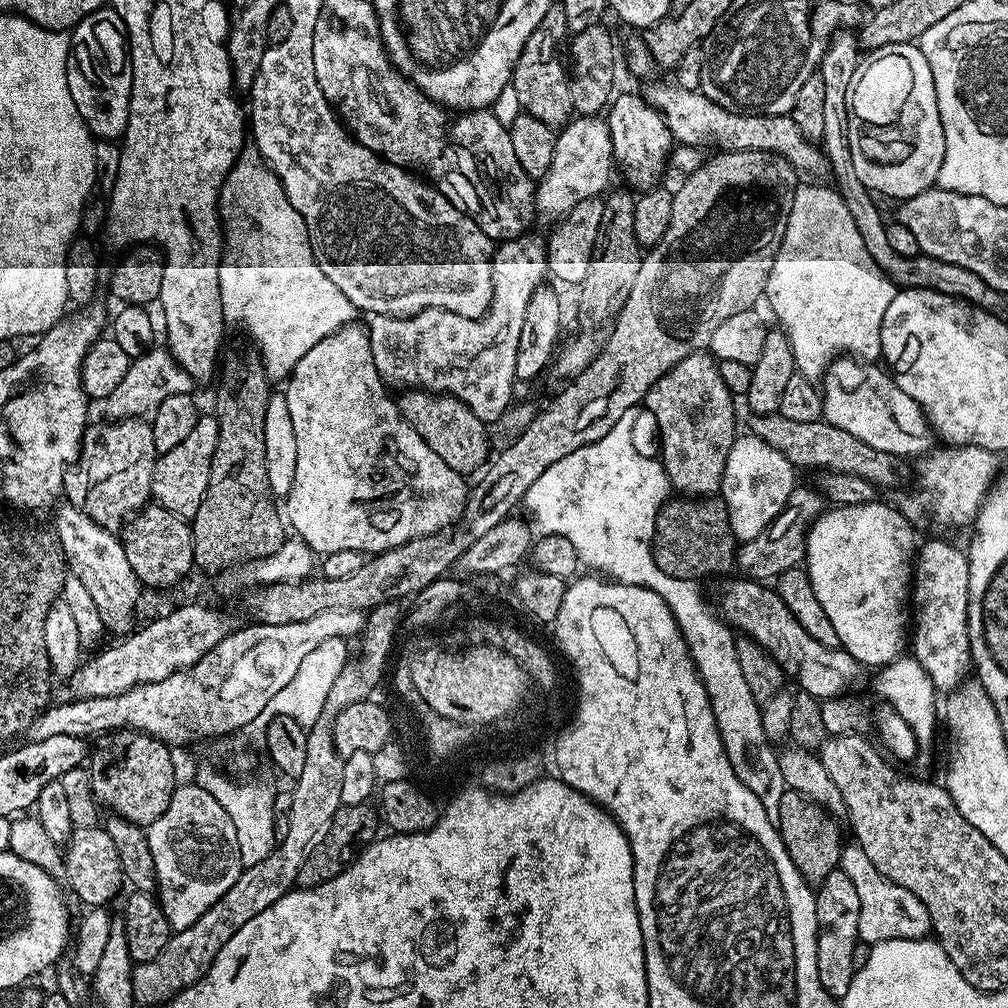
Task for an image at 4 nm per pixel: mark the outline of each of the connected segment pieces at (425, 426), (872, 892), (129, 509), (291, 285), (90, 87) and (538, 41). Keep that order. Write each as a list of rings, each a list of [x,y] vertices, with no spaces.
[[[408,390],[399,397],[400,412],[422,434],[426,446],[446,462],[453,470],[469,474],[475,468],[483,469],[488,456],[488,432],[485,421],[479,420],[467,406],[455,396],[445,396],[439,392],[427,390]]]
[[[849,843],[840,853],[840,869],[850,874],[850,882],[858,889],[858,934],[861,941],[881,944],[887,940],[923,940],[932,932],[932,919],[926,906],[910,890],[890,882],[866,858],[866,850]]]
[[[147,419],[103,423],[93,423],[85,431],[84,443],[80,445],[80,459],[64,474],[63,495],[67,503],[80,508],[98,526],[116,530],[149,503],[158,453],[152,425]]]
[[[246,146],[240,151],[240,159],[224,180],[218,207],[227,252],[218,270],[225,325],[244,328],[245,334],[256,343],[255,351],[264,364],[264,375],[269,381],[287,381],[298,358],[302,358],[306,350],[318,346],[322,338],[337,332],[342,325],[353,323],[358,309],[346,294],[342,294],[342,290],[338,290],[338,286],[334,286],[334,282],[330,282],[330,278],[326,278],[326,274],[322,274],[312,253],[302,214],[290,206],[290,198],[286,198],[282,182],[261,160],[255,146]]]
[[[105,6],[92,12],[71,29],[68,46],[68,81],[70,98],[78,106],[78,114],[93,137],[119,141],[128,125],[132,69],[124,19],[115,8]]]
[[[554,6],[546,10],[546,18],[538,22],[534,34],[530,34],[530,38],[520,51],[520,57],[516,59],[510,81],[511,91],[518,94],[521,109],[527,115],[546,122],[553,130],[563,128],[574,116],[566,68],[565,65],[564,68],[560,65],[560,60],[556,57],[556,51],[560,48],[560,39],[568,35],[564,9],[561,6]]]

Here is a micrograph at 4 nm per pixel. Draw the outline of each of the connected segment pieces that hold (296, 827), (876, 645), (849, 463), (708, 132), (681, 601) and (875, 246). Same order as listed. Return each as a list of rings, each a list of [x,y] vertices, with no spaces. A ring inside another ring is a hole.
[[[392,602],[377,604],[367,613],[366,623],[360,644],[360,657],[349,659],[344,665],[342,674],[333,676],[330,694],[326,694],[324,715],[316,719],[316,723],[307,729],[306,762],[299,779],[295,781],[296,789],[292,792],[292,805],[288,808],[288,825],[283,825],[282,839],[262,862],[247,865],[241,871],[238,882],[194,922],[194,926],[186,926],[186,930],[173,932],[162,946],[162,954],[150,962],[142,962],[132,969],[132,998],[137,1005],[167,1005],[182,990],[197,984],[208,972],[208,967],[218,958],[218,950],[250,922],[250,918],[258,918],[266,906],[274,906],[278,898],[297,887],[298,870],[306,858],[322,842],[326,830],[330,830],[330,822],[334,822],[334,814],[340,809],[342,798],[342,774],[345,759],[335,749],[332,737],[333,717],[344,708],[369,699],[371,693],[380,684],[384,676],[384,663],[392,652],[392,639],[396,636],[396,607]]]
[[[891,503],[832,506],[812,521],[806,537],[806,571],[818,594],[818,602],[834,625],[834,632],[845,648],[862,666],[892,663],[905,651],[910,636],[910,597],[914,561],[918,551],[917,529]]]
[[[773,414],[756,416],[754,422],[755,435],[760,436],[774,450],[781,452],[797,469],[818,468],[817,470],[858,475],[882,490],[896,490],[909,483],[907,480],[908,474],[910,478],[910,464],[905,457],[886,454],[886,450],[874,450],[874,446],[866,446],[862,438],[854,438],[854,434],[838,430],[838,426],[828,423],[823,418],[818,422],[790,422],[790,418]]]
[[[675,82],[668,84],[648,84],[642,95],[667,122],[672,131],[672,139],[683,145],[707,146],[718,144],[723,151],[762,150],[776,152],[792,163],[801,173],[812,172],[822,164],[822,152],[813,141],[807,140],[802,130],[795,124],[792,115],[746,116],[742,112],[731,112],[706,98],[704,93],[682,90]]]
[[[639,407],[626,410],[618,422],[598,442],[590,446],[582,446],[574,450],[574,454],[566,454],[566,458],[558,458],[534,486],[524,495],[523,507],[532,511],[535,527],[545,536],[558,534],[562,538],[570,538],[574,550],[578,550],[578,558],[581,565],[589,564],[592,568],[601,568],[605,577],[621,584],[633,584],[654,590],[666,602],[666,606],[672,611],[672,619],[680,628],[684,636],[684,645],[688,648],[688,654],[700,674],[700,680],[704,689],[708,691],[708,698],[712,701],[712,713],[716,719],[716,729],[720,732],[724,753],[728,756],[730,766],[734,766],[734,774],[762,802],[766,814],[776,817],[778,806],[782,803],[782,794],[785,792],[784,779],[780,769],[780,757],[774,744],[768,740],[763,732],[763,714],[761,705],[754,698],[754,694],[742,674],[742,666],[738,666],[738,650],[736,649],[737,637],[733,629],[715,611],[708,609],[706,601],[700,597],[696,580],[679,580],[662,570],[652,557],[652,539],[656,533],[656,516],[660,508],[670,496],[668,476],[664,472],[664,465],[655,455],[643,456],[636,449],[636,436],[632,431],[636,428],[636,419],[640,416]]]
[[[844,32],[840,37],[838,36],[831,41],[832,45],[829,43],[825,47],[818,69],[818,75],[822,78],[822,83],[826,85],[826,130],[822,141],[822,152],[827,163],[828,160],[832,163],[832,172],[836,175],[837,182],[835,183],[838,185],[838,191],[844,197],[844,204],[854,218],[854,226],[858,226],[858,234],[862,234],[862,242],[866,242],[866,250],[870,250],[870,258],[874,258],[876,265],[890,277],[893,284],[901,289],[929,288],[947,296],[963,298],[978,308],[985,308],[988,312],[1003,313],[1005,297],[998,290],[988,286],[977,274],[963,269],[962,266],[952,265],[950,262],[926,255],[903,256],[890,246],[884,229],[885,221],[880,220],[880,212],[872,201],[875,199],[868,189],[862,186],[862,182],[858,182],[854,174],[854,162],[848,141],[848,91],[852,75],[858,71],[862,56],[857,49],[857,37],[852,32]]]

